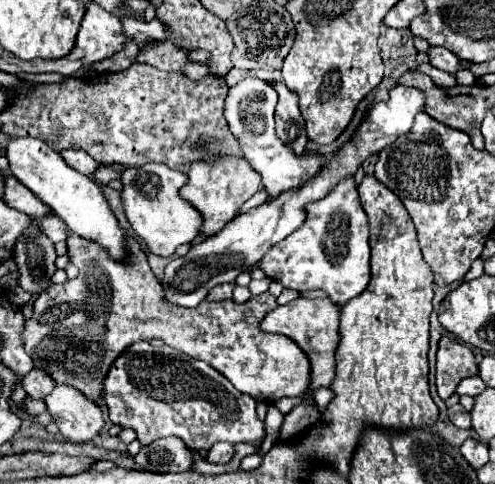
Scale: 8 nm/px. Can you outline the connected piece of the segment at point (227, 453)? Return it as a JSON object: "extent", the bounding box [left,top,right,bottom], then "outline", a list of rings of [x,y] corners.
{"extent":[207,442,235,464],"outline":[[[217,442],[209,454],[207,454],[207,462],[213,462],[213,464],[227,464],[231,458],[233,458],[235,450],[229,442]]]}

